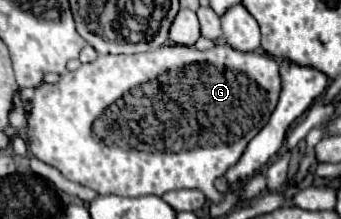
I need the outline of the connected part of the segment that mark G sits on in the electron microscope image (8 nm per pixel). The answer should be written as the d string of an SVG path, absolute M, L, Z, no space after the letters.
M217 44L211 50L199 52L195 46L161 46L157 50L149 50L143 54L119 54L119 56L97 56L97 60L89 64L81 64L75 72L67 72L59 78L57 84L39 84L35 88L35 100L31 100L31 110L27 118L27 138L29 138L29 152L39 158L41 162L57 168L67 180L83 184L97 194L119 194L119 196L145 196L155 194L163 196L169 190L201 190L210 201L219 202L221 194L215 190L215 180L223 176L231 166L235 166L245 152L251 138L255 138L261 128L267 124L271 112L277 106L277 98L281 92L281 80L279 80L279 63L269 54L259 52L239 52L227 44Z

